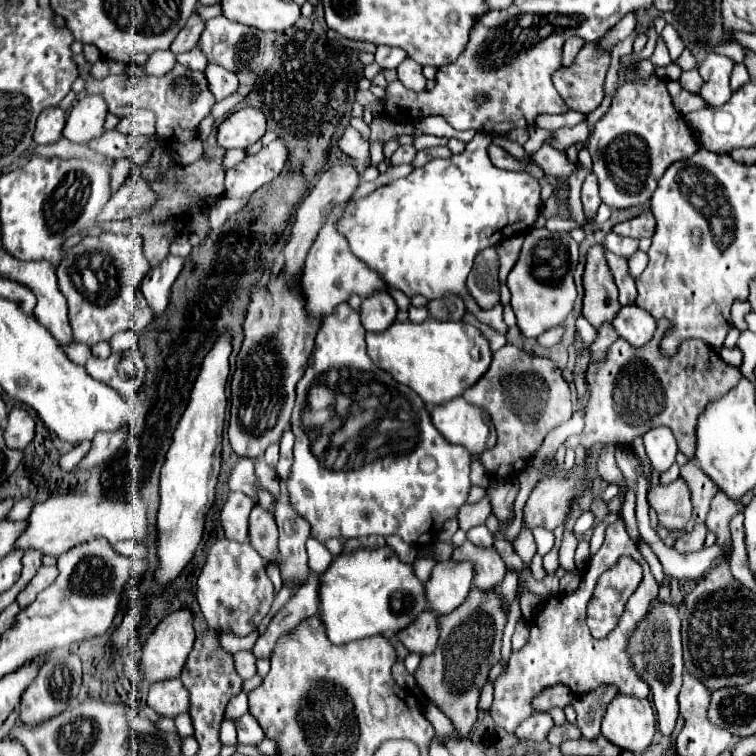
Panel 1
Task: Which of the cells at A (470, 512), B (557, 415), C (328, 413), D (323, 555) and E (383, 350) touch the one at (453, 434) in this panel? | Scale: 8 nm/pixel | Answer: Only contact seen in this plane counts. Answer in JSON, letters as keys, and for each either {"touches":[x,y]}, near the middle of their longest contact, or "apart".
{"A":"apart","B":{"touches":[490,422]},"C":{"touches":[446,439]},"D":"apart","E":{"touches":[447,402]}}

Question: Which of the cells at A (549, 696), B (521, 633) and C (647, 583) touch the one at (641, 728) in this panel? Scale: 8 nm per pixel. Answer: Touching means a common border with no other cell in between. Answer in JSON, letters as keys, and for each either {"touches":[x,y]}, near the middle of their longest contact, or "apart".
{"A":"apart","B":"apart","C":{"touches":[634,695]}}

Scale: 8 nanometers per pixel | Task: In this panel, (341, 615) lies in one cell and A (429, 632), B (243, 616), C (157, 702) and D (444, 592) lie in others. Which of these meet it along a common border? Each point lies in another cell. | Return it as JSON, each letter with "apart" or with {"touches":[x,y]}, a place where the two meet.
{"A":{"touches":[411,622]},"B":"apart","C":"apart","D":{"touches":[424,597]}}

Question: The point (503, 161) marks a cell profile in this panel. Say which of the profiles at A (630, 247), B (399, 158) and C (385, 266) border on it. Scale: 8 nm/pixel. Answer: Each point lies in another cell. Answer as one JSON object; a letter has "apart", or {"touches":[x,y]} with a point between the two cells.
{"A":"apart","B":"apart","C":{"touches":[506,169]}}

